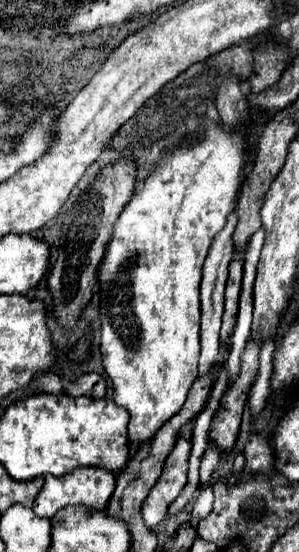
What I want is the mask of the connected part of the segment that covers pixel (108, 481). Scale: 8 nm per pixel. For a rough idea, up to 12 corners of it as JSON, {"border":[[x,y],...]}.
{"border":[[105,468],[45,476],[33,512],[69,504],[105,510],[115,476]]}

